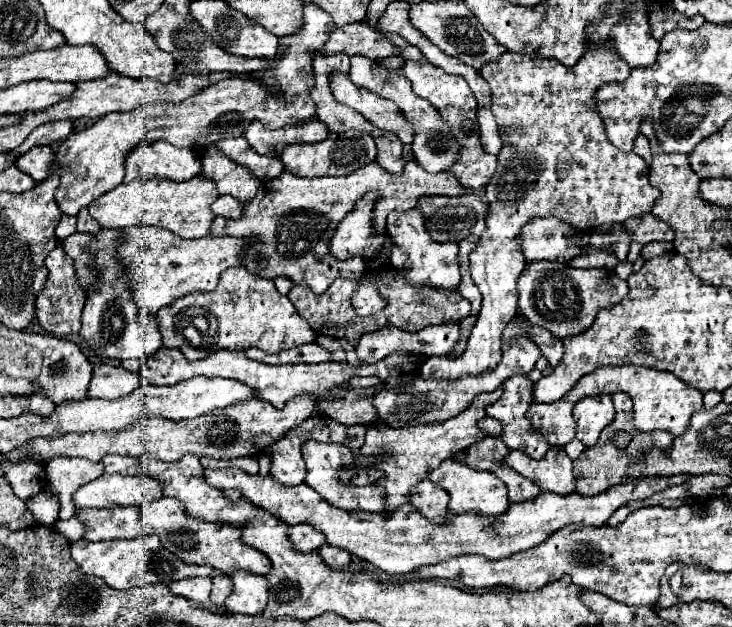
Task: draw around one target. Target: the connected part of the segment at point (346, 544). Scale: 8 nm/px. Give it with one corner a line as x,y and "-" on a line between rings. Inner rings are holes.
226,468
226,470
206,470
204,478
210,486
218,490
240,490
242,496
246,496
256,506
268,510
288,526
294,524
310,524
318,528
326,540
332,546
338,546
342,550
348,550
356,554
362,560
372,562
376,568
388,572
388,574
408,574
418,566
424,564
436,564
454,556
462,554
482,554
490,560
508,558
510,554
528,550
540,542
544,542
554,530
566,526
566,524
584,524
584,526
604,526
606,520
626,502
650,498
652,494
668,488
678,486
680,482
686,482
692,474
678,474
678,476
660,476
660,478
636,478
632,482
622,482
616,486
610,486
608,490
596,494
596,496
582,496
582,494
552,494
542,492
532,502
522,504
510,504
506,514
498,518
484,518
476,516
474,512
464,514
450,514
446,522
436,524
428,522
412,504
400,506
396,512
390,514
388,520
384,520
384,514
376,512
364,512
364,510
342,510
332,504
328,504
324,498
320,498
310,486
298,484
298,486
284,486
276,478
260,478
246,474
238,468

